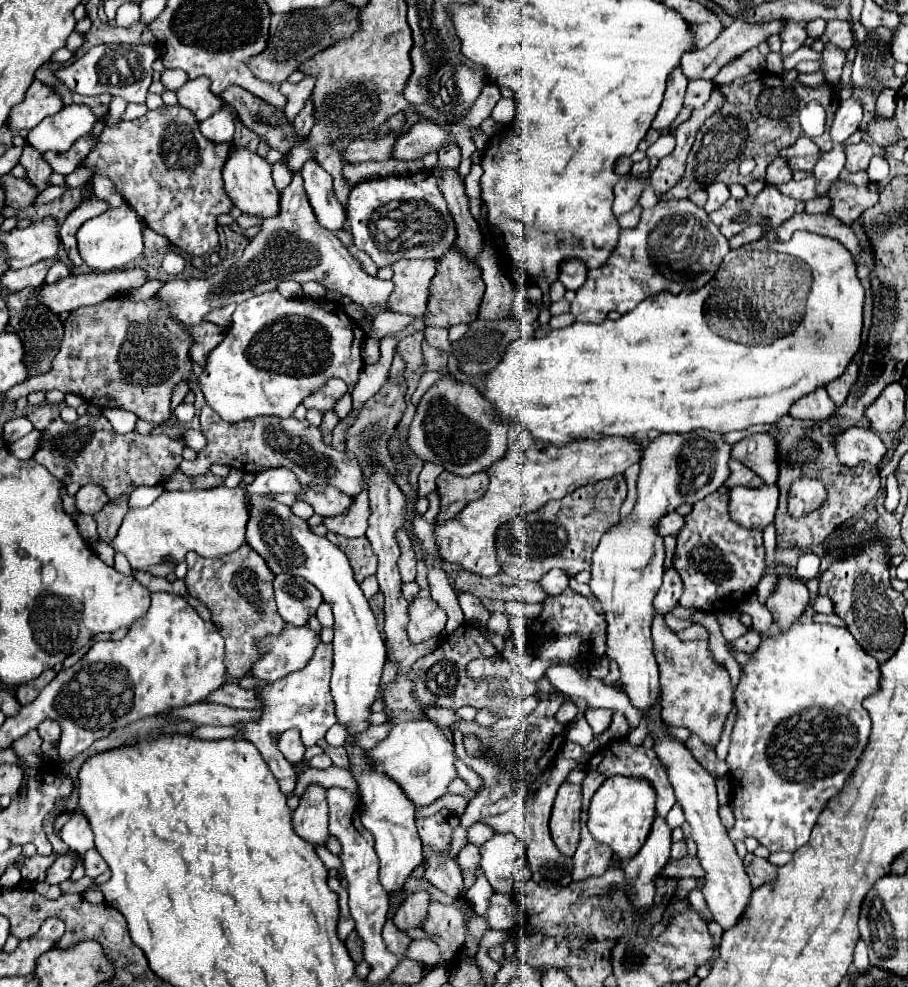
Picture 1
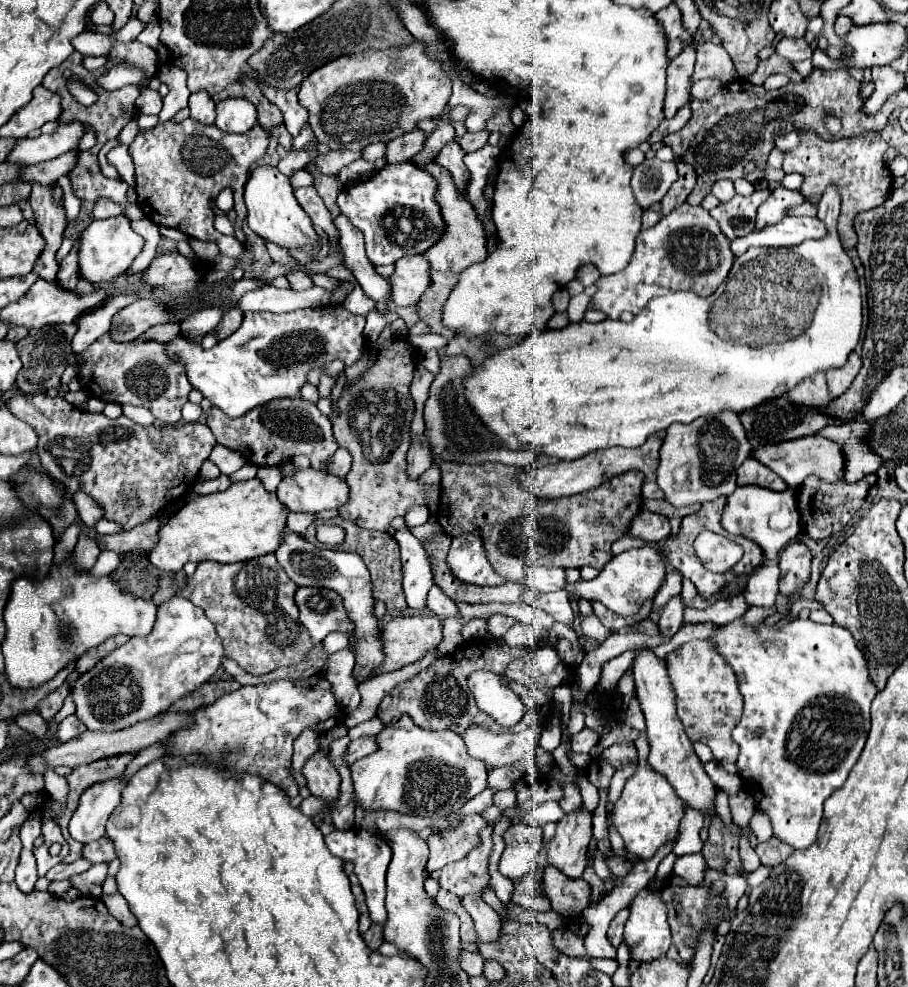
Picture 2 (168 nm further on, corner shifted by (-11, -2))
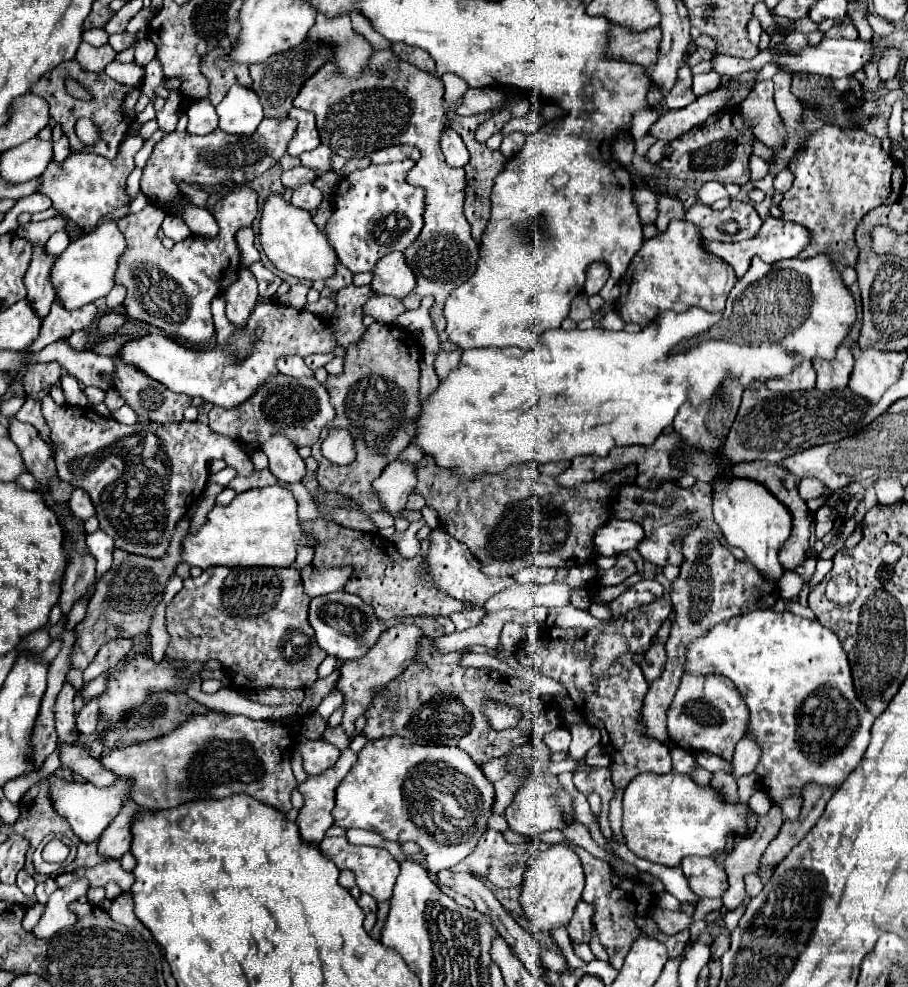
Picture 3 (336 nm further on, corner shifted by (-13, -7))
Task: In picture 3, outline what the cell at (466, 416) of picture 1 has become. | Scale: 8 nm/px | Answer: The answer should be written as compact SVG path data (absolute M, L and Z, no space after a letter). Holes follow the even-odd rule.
M441 350L441 352L437 354L437 358L435 358L437 376L439 376L439 378L445 378L453 368L457 368L459 358L461 358L461 350L453 350L453 352Z

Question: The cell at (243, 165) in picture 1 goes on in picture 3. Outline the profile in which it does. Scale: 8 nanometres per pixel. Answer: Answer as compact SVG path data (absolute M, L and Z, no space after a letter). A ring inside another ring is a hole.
M269 194L263 206L259 238L271 264L285 274L307 282L327 280L335 276L337 254L333 252L331 244L325 240L325 234L313 224L311 214L307 210L299 210L293 204L287 204L281 194Z

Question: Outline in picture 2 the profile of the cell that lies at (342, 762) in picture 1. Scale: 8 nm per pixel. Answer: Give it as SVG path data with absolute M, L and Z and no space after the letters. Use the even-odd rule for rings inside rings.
M401 717L377 735L379 749L351 765L355 799L363 809L391 809L409 815L445 817L487 787L487 767L467 755L455 731L427 731Z

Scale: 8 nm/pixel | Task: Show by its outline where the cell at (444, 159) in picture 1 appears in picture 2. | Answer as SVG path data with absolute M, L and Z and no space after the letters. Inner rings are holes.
M479 131L479 133L465 133L463 137L457 139L457 143L461 145L461 149L465 153L473 153L477 149L481 149L485 143L487 143L487 137L489 133L487 131Z

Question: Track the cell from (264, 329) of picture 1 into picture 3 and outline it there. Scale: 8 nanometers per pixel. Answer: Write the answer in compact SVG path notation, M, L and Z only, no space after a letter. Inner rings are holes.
M259 302L247 326L249 328L261 326L265 332L251 350L249 358L245 358L239 366L233 362L233 356L225 352L221 346L215 346L211 350L191 350L175 342L173 338L167 338L157 332L127 342L117 352L117 356L121 358L121 362L137 368L151 380L157 380L163 386L171 388L173 392L187 394L191 398L199 396L205 402L211 402L221 408L235 408L237 404L245 402L269 376L277 374L275 360L279 356L305 358L317 352L333 352L333 348L337 346L333 330L325 318L319 318L307 310L297 310L279 302Z

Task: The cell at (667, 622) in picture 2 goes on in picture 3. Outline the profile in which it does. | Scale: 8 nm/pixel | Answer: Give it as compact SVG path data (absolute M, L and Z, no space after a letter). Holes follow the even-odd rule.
M655 642L653 648L645 654L645 658L641 660L641 672L645 676L645 680L649 680L649 684L653 680L657 680L663 672L665 666L665 644L663 642Z

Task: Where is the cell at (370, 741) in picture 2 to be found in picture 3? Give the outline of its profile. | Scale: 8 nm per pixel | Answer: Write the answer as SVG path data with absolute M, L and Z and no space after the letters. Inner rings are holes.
M345 750L329 772L323 772L321 776L307 776L307 780L299 784L297 790L303 794L305 806L299 810L297 826L305 844L317 846L325 838L325 832L333 826L331 810L335 790L355 762L357 754L353 750Z

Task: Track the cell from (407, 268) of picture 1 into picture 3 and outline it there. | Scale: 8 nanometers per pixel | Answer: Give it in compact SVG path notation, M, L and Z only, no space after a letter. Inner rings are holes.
M403 252L383 256L377 268L373 268L373 280L369 286L377 294L389 294L399 300L405 298L415 288L415 276L405 264Z

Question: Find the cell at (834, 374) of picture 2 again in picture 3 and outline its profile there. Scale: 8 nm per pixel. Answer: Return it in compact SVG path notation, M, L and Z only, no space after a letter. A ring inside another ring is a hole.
M845 346L837 348L835 360L813 360L819 390L845 388L849 382L849 374L853 370L853 362L853 354Z

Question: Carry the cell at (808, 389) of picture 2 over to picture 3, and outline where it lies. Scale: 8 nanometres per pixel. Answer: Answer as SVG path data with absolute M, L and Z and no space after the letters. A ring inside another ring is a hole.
M803 360L799 366L793 368L793 372L789 376L769 378L767 388L773 388L777 392L793 392L793 390L815 388L815 370L813 370L809 360Z

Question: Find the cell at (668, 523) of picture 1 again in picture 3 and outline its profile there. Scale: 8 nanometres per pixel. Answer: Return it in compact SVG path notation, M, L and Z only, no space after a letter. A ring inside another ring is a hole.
M609 520L605 528L597 528L597 536L593 536L593 544L597 544L597 558L599 556L619 556L645 538L643 528L633 524L631 520Z

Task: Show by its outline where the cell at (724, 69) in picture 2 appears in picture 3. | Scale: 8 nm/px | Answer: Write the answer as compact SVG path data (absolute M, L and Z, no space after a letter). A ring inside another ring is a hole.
M685 64L681 70L679 70L679 74L677 74L677 82L675 82L675 86L671 88L671 92L665 96L665 108L669 108L669 110L679 110L679 108L685 108L685 106L689 106L693 100L695 100L695 96L693 96L693 92L691 92L691 68Z

